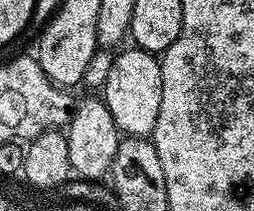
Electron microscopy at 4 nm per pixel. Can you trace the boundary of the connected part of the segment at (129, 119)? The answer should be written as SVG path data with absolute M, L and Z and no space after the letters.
M125 46L114 55L111 74L103 89L103 99L111 118L115 118L118 133L125 136L152 137L155 118L159 118L159 102L163 98L161 62L154 53L136 46Z

